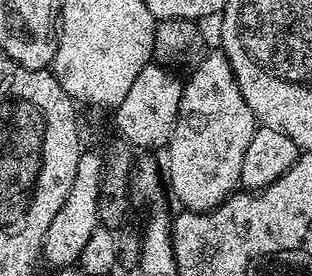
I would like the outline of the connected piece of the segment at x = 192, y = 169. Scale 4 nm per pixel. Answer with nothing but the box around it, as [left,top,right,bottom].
[166,51,258,213]

